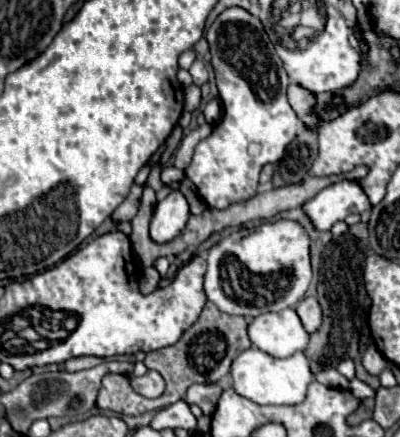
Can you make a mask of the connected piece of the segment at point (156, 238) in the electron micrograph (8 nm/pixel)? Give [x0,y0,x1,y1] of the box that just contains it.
[149,190,191,244]

